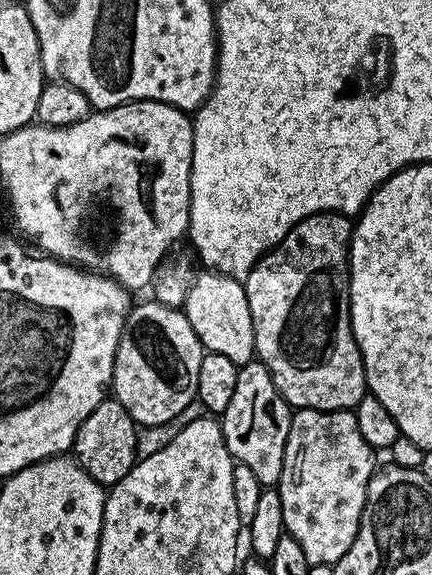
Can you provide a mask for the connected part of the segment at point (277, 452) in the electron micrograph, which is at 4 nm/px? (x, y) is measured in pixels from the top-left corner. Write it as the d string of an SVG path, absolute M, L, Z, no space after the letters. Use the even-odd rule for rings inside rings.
M253 362L239 365L234 398L230 398L230 406L226 406L222 413L224 441L233 461L246 465L262 486L276 486L280 483L292 413L293 409L288 407L274 386L274 378L265 364Z

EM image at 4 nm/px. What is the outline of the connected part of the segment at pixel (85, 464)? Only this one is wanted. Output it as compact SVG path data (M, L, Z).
M106 398L101 404L94 406L90 418L82 422L76 435L74 459L101 486L114 485L126 478L126 474L136 465L137 431L138 425L130 413L115 398Z

